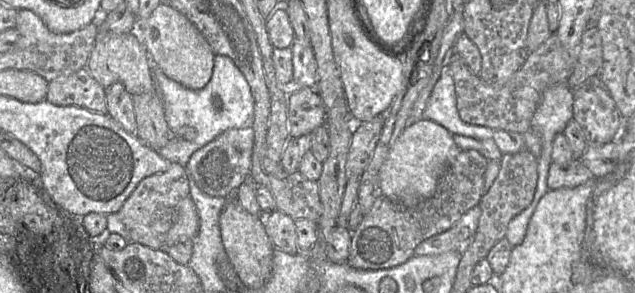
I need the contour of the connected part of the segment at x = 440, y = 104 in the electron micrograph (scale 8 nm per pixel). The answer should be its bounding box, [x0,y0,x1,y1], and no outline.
[424,66,495,141]

